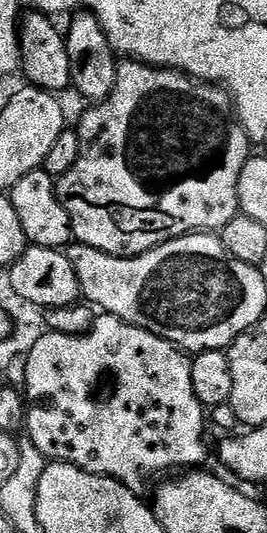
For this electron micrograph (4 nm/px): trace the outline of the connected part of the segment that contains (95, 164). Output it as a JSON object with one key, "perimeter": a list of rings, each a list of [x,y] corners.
{"perimeter":[[[125,60],[117,67],[115,88],[106,96],[105,101],[88,107],[89,111],[81,118],[81,123],[75,126],[77,135],[81,138],[79,144],[79,160],[71,164],[69,171],[56,179],[57,199],[67,208],[67,216],[71,220],[74,239],[82,246],[90,246],[110,254],[116,258],[134,258],[151,248],[172,238],[182,238],[185,234],[194,232],[220,232],[232,218],[237,217],[237,193],[239,192],[239,172],[243,172],[243,164],[251,156],[249,134],[237,120],[232,101],[220,85],[211,82],[201,82],[189,74],[179,70],[148,66],[145,62]]]}

